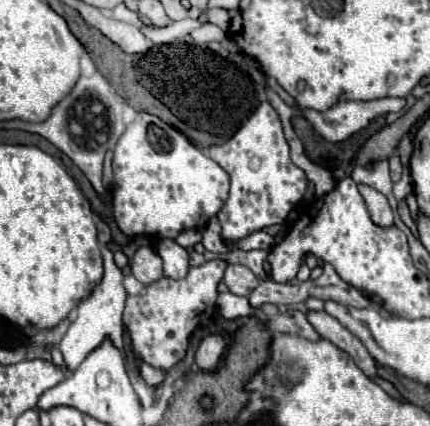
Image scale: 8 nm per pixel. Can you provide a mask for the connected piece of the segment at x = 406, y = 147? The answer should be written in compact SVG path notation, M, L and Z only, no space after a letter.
M404 135L404 137L402 137L402 141L400 141L400 145L398 145L398 155L400 155L402 163L408 165L410 155L412 155L412 141L410 141L410 135Z

